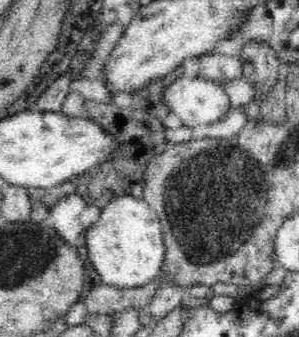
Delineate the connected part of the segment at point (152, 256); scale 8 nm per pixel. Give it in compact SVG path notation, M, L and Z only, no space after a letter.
M131 194L115 196L100 211L96 223L85 230L87 259L101 276L103 284L118 288L140 288L160 275L166 247L157 212L144 200Z

